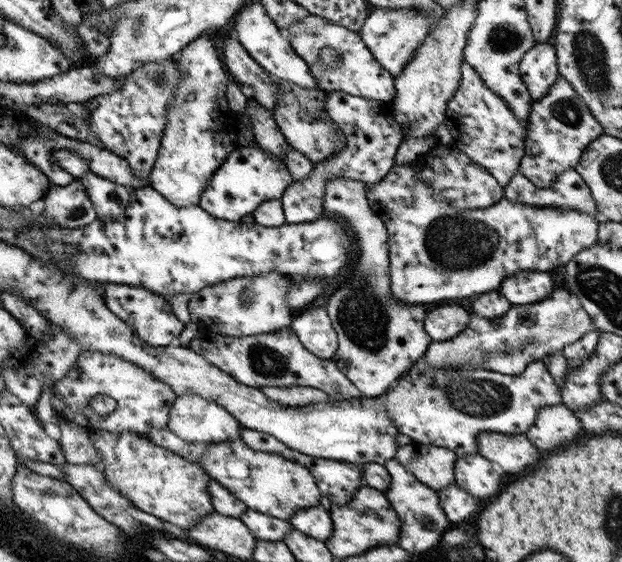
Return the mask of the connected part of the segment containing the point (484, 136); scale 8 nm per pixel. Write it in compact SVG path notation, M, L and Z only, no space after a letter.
M466 63L461 64L459 70L457 89L447 102L446 117L442 123L449 129L452 145L466 154L473 163L483 166L503 188L518 172L526 131L505 106L505 102L493 94Z

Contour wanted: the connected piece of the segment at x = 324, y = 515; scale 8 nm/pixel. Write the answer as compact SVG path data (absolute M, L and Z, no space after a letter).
M319 503L317 506L293 512L293 516L287 522L298 530L297 532L321 542L327 540L333 532L328 510L322 508Z

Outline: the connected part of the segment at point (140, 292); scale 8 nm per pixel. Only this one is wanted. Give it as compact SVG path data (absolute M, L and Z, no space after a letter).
M105 283L104 306L119 320L125 322L134 332L134 337L146 342L149 346L164 347L175 343L175 339L183 330L184 324L172 314L167 296L156 295L146 288L122 285L117 283Z

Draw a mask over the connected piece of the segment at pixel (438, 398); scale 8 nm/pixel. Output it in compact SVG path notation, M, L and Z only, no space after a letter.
M419 357L395 382L377 397L384 403L386 415L399 434L422 445L445 447L457 457L477 453L476 436L484 432L524 433L534 423L541 407L561 403L560 391L540 360L531 361L521 374L506 375L490 370L426 369Z

